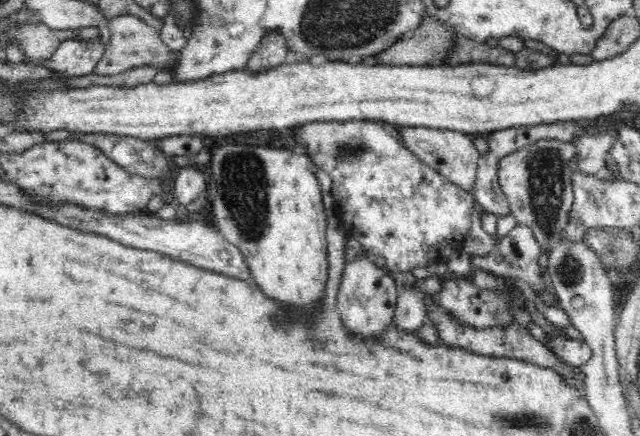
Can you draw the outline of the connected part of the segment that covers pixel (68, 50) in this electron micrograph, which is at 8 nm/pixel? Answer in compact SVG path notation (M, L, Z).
M101 38L64 40L42 65L69 78L87 76L94 74L93 68L97 66L97 62L101 60L106 49L106 43Z

